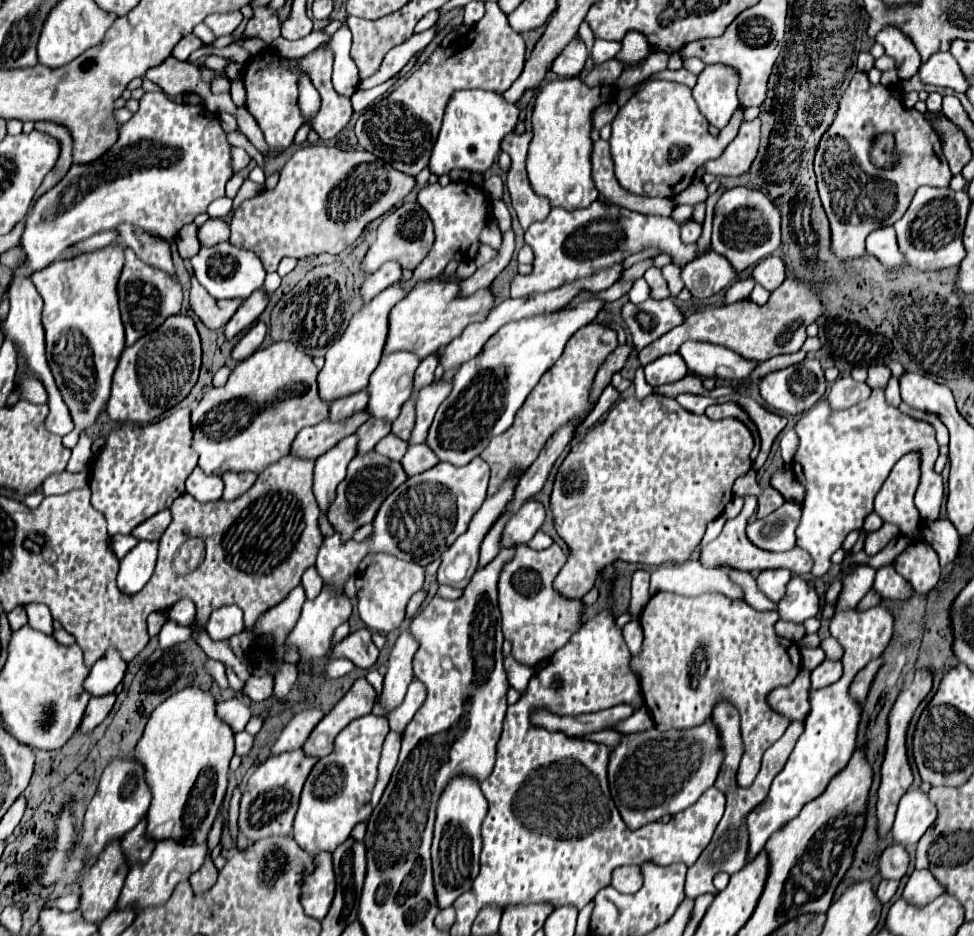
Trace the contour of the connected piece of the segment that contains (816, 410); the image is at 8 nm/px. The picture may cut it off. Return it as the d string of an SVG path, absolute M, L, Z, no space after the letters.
M875 389L869 399L843 411L833 411L827 399L803 413L793 427L799 435L799 449L793 457L793 471L803 483L807 497L797 527L797 547L813 557L813 575L823 576L831 567L831 555L841 547L847 533L861 529L865 517L873 511L873 499L887 479L891 467L907 453L919 453L922 468L914 503L922 519L935 521L943 501L943 479L933 471L939 457L935 429L903 415L885 401L883 389Z

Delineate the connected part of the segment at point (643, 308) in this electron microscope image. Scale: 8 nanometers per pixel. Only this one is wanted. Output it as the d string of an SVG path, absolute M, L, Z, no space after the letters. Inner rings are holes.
M647 299L639 305L627 303L623 307L623 321L631 331L637 353L667 331L671 331L671 327L683 323L683 319L685 315L675 307L671 299Z

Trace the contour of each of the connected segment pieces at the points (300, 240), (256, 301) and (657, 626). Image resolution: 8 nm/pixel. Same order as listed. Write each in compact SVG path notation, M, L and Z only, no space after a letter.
M322 142L307 145L297 149L285 163L273 191L261 191L237 207L229 225L229 241L257 253L267 273L277 271L283 257L303 259L321 253L337 255L357 241L373 219L379 219L409 195L413 187L415 177L395 171L365 150L342 151Z
M263 289L255 291L255 295L251 295L247 301L243 301L241 307L237 309L237 313L225 325L225 337L233 339L237 333L241 333L245 327L249 327L265 311L267 303L269 303L269 295Z
M657 593L649 599L641 613L641 627L645 633L643 653L631 659L631 669L635 671L645 707L649 709L655 727L659 731L667 729L689 729L701 725L711 717L711 709L719 699L729 699L741 713L741 735L745 741L745 753L739 765L737 783L749 787L759 773L761 757L789 727L791 719L773 711L767 703L767 695L775 687L791 685L795 675L801 671L799 647L791 643L791 651L781 645L779 635L775 633L778 612L758 612L751 609L745 600L731 600L721 593L703 593L699 597L683 597L675 593Z

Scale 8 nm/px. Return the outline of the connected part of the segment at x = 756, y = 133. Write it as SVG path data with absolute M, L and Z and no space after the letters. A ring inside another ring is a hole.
M761 119L743 121L737 137L727 145L723 155L703 165L705 171L715 177L745 173L751 167L753 159L757 157L759 141L761 141Z

